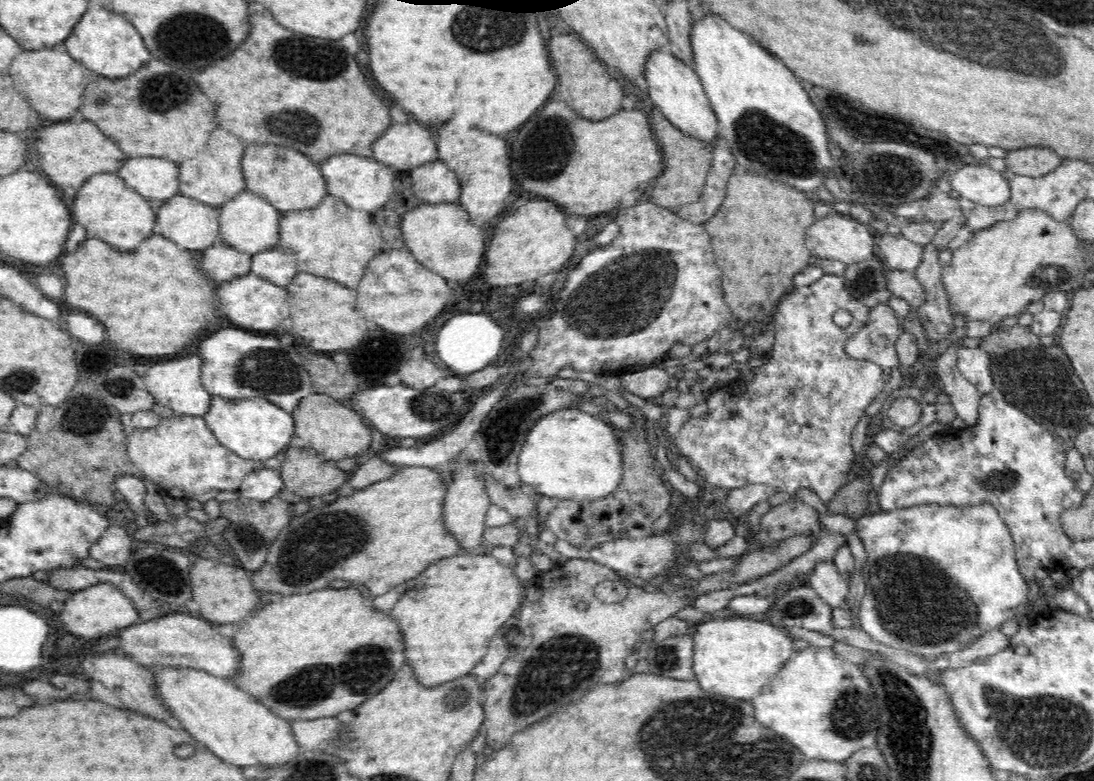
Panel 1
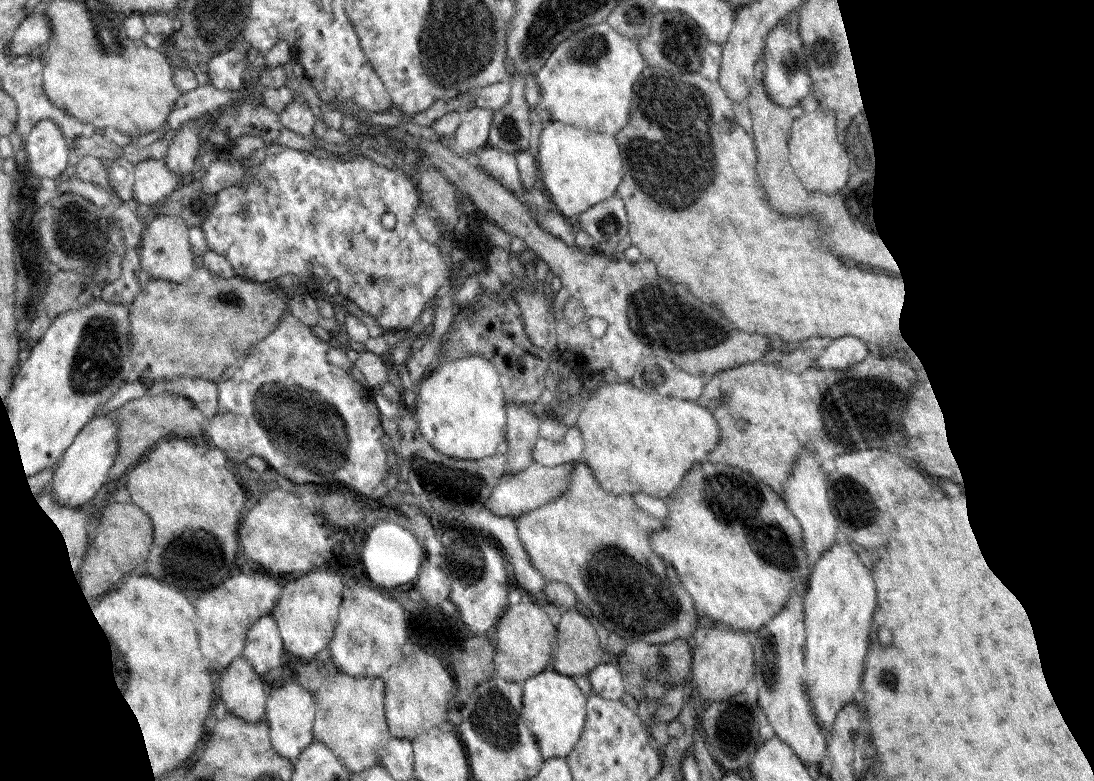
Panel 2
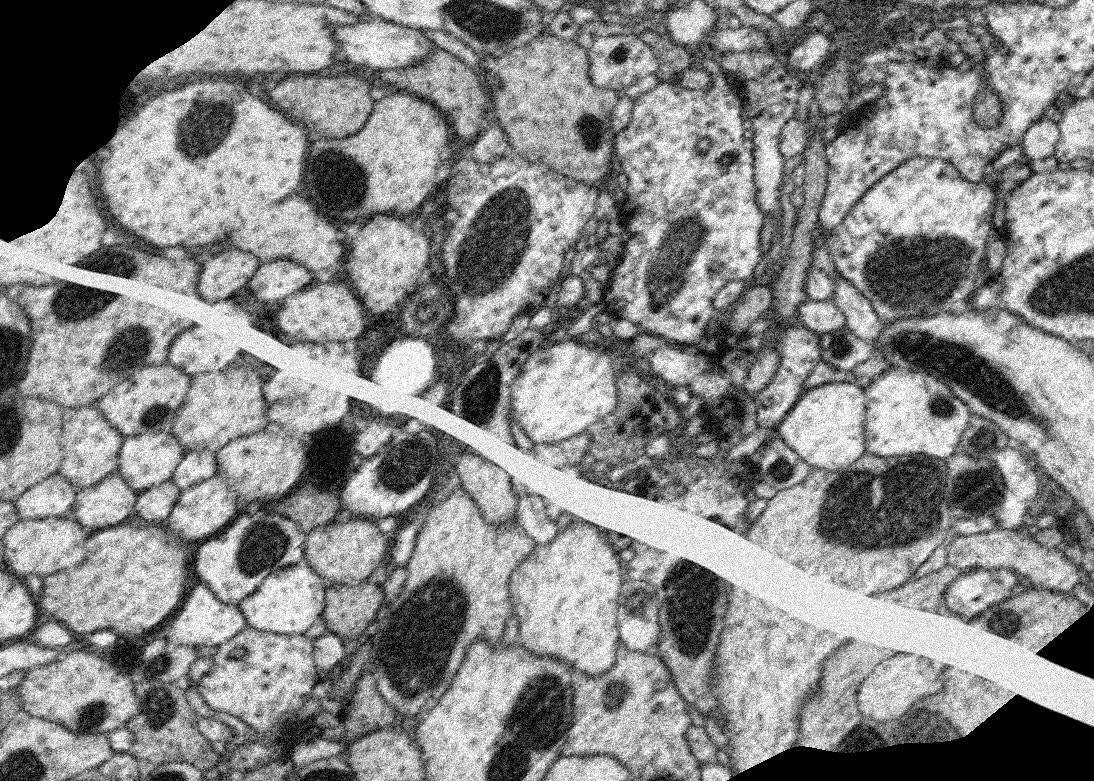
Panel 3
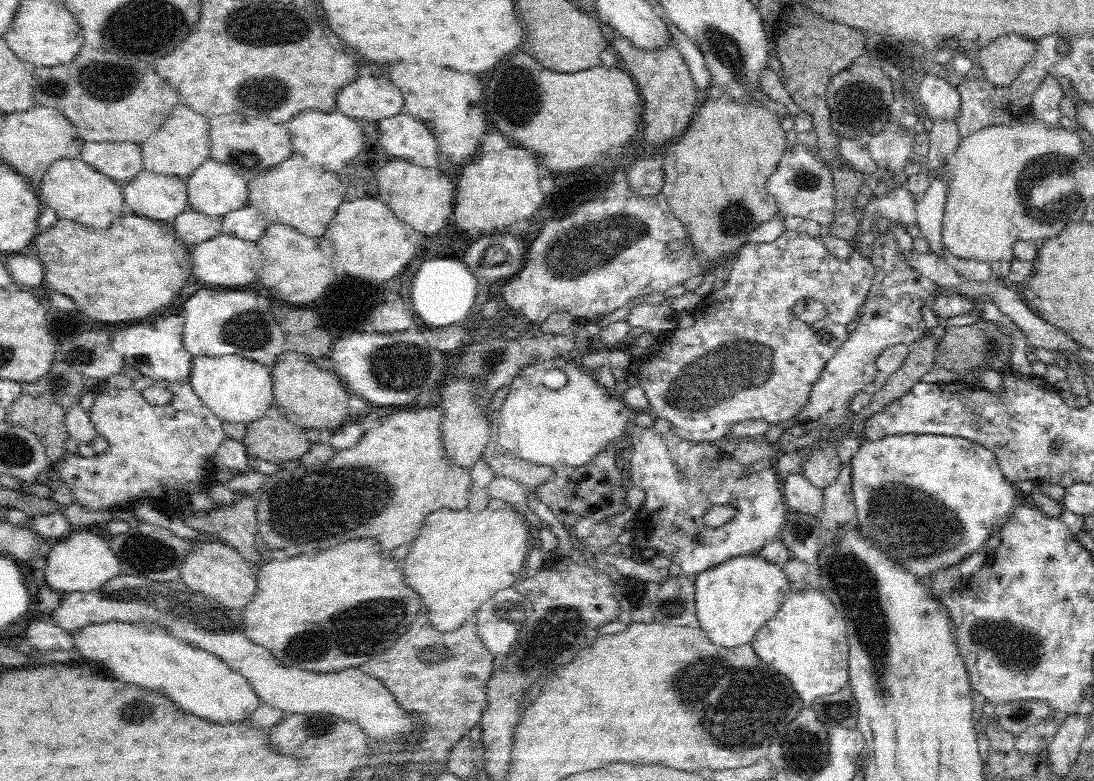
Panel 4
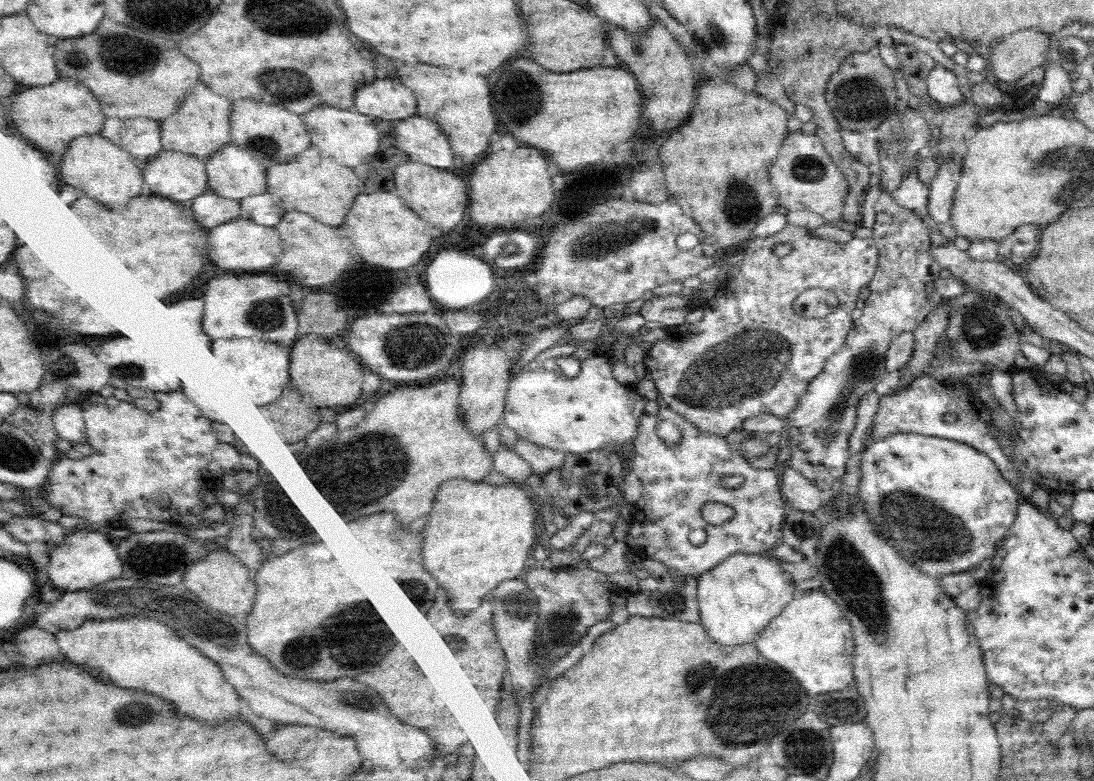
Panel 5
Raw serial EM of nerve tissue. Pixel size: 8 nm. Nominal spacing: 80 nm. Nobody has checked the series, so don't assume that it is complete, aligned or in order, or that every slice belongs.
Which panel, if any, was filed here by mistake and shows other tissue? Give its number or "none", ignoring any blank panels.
none

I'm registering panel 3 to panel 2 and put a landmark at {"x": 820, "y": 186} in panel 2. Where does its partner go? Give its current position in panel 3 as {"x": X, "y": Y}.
{"x": 864, "y": 700}

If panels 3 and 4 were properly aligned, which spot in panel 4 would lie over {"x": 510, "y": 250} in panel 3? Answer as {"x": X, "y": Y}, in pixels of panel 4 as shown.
{"x": 594, "y": 262}

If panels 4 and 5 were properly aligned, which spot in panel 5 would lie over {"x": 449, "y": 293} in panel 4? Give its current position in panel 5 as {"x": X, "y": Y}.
{"x": 465, "y": 280}

